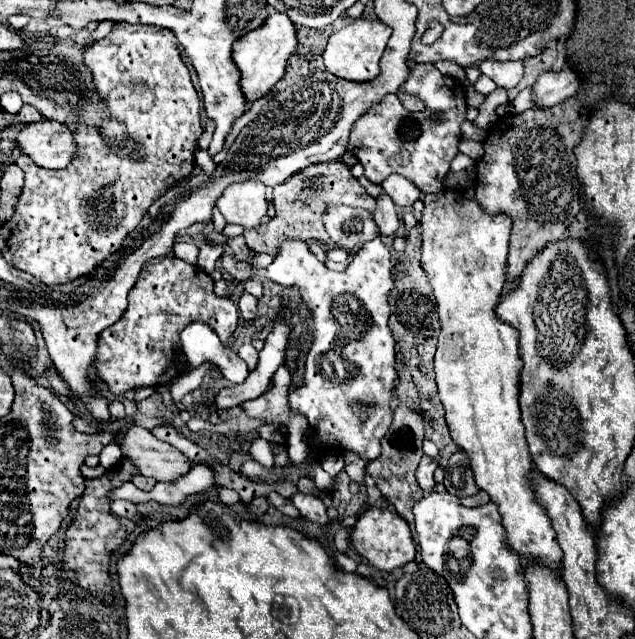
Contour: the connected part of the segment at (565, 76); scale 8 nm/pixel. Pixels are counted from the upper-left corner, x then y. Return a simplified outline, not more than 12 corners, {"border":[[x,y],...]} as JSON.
{"border":[[563,66],[533,84],[533,108],[551,108],[579,90],[579,76]]}

